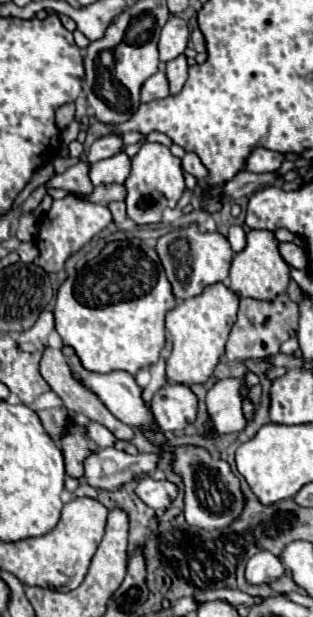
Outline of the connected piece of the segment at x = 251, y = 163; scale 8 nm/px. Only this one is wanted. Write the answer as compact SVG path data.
M255 148L245 162L245 168L249 172L273 172L283 162L285 162L285 154L273 152L273 150L267 150L267 148Z

